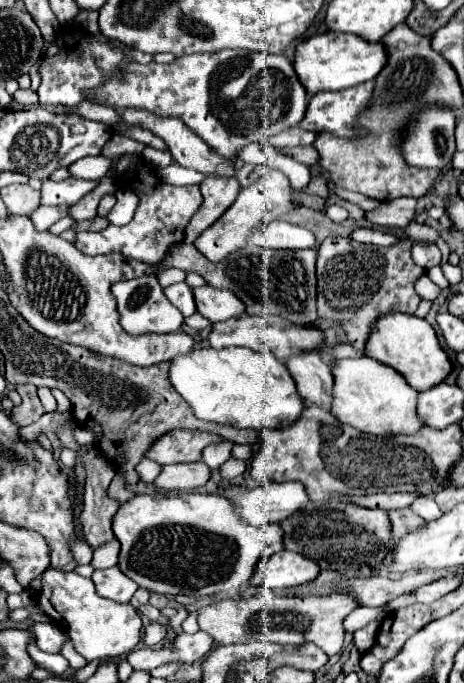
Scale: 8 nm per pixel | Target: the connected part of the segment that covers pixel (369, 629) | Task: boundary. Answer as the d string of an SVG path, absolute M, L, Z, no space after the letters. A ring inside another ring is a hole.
M374 620L374 622L370 622L370 624L366 624L364 628L360 628L360 630L356 630L354 632L354 644L356 644L356 648L358 650L368 650L370 646L372 646L372 642L374 642L374 638L376 638L376 632L378 632L378 628L380 628L380 622L382 620Z

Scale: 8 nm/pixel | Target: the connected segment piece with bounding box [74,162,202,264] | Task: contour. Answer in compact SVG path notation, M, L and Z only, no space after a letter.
M140 162L138 166L134 166L132 170L122 174L116 180L116 184L124 186L124 188L132 188L140 196L140 204L136 208L132 222L126 226L108 226L100 232L78 232L74 246L78 246L84 254L90 254L90 256L118 252L118 254L132 258L132 260L156 264L158 260L164 258L170 244L182 242L182 238L184 238L182 234L184 234L186 224L202 206L202 194L198 190L198 186L162 184L154 176L154 170L144 162Z

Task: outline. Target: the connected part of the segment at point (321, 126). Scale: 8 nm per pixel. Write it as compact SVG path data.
M370 80L348 90L312 96L300 128L310 132L332 132L342 138L360 136L362 132L354 130L354 120L356 114L368 106L372 88L374 82Z

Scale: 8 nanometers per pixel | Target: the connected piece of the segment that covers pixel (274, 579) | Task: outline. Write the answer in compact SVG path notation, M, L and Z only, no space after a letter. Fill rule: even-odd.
M280 550L258 562L250 578L250 584L266 586L270 590L284 590L290 586L300 586L304 582L310 582L312 578L316 578L318 572L320 568L302 554Z

